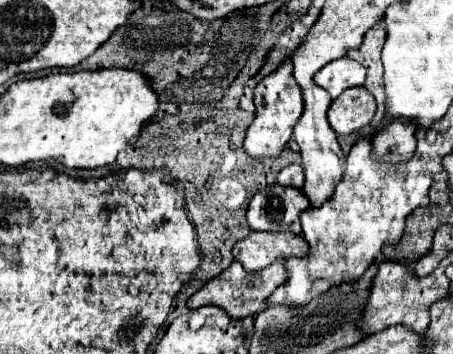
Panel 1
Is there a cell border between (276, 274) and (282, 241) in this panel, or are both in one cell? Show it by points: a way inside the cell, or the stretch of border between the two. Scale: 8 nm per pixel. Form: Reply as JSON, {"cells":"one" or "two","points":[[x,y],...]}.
{"cells":"two","points":[[234,261],[240,262],[244,270],[251,273],[266,269],[276,260],[284,259],[285,261]]}

